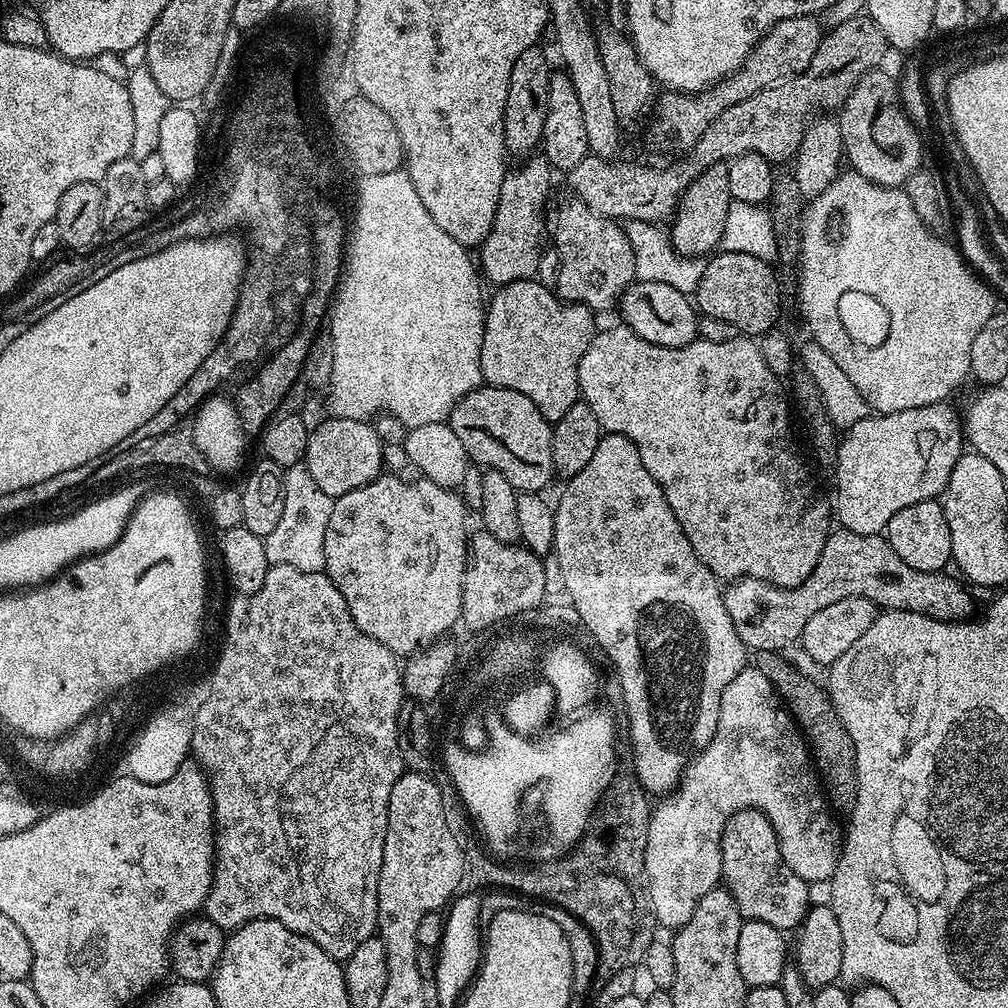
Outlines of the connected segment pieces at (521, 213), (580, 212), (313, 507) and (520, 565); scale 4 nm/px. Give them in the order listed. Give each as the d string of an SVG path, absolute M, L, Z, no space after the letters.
M542 154L529 155L521 164L524 165L517 172L509 171L505 175L490 234L486 234L483 244L478 248L479 271L483 279L487 283L489 280L492 286L533 279L546 249L544 207L547 206L548 195L552 192L554 169Z
M572 198L569 204L556 216L556 244L554 251L561 258L554 291L561 300L569 304L584 304L593 313L601 314L607 308L615 309L622 293L636 280L634 250L630 250L630 238L626 238L623 227L609 216L590 210L582 201Z
M303 463L295 464L284 473L284 501L282 518L274 530L264 537L269 565L294 566L294 570L324 572L326 562L326 525L330 523L333 497L327 496L310 478L310 470Z
M480 530L470 540L470 555L464 570L468 578L465 589L465 616L474 626L498 620L509 613L520 612L531 604L545 603L544 591L548 588L545 561L519 543L500 542L490 533Z

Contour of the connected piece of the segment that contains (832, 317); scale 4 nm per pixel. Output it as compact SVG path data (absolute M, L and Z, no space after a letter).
M844 170L834 177L829 185L820 193L807 201L804 214L800 218L800 277L796 280L796 300L800 303L800 316L808 327L810 340L817 343L822 350L834 358L834 362L842 368L850 382L861 392L869 409L877 413L901 412L914 410L922 406L939 404L947 401L948 395L965 379L969 379L972 370L970 346L974 346L974 338L978 338L978 330L990 322L997 311L998 297L975 272L969 268L955 243L946 241L943 235L928 229L918 216L914 205L905 199L903 187L889 190L886 186L878 186L870 182L870 178L862 178L862 174Z

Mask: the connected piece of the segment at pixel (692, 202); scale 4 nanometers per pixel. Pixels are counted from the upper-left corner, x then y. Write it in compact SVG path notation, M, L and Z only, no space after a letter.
M717 162L711 164L709 168L704 168L702 174L698 174L698 178L690 182L671 217L670 239L673 248L681 256L693 258L707 257L713 250L719 249L726 230L726 214L730 210L732 201L727 163Z

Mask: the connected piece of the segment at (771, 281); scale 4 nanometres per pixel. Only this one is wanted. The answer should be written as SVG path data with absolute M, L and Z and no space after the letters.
M717 251L705 263L696 287L694 303L697 309L710 318L730 322L737 333L749 338L759 338L775 329L780 316L780 280L772 266L754 254Z

